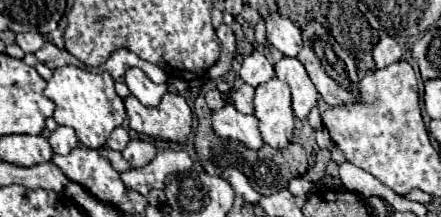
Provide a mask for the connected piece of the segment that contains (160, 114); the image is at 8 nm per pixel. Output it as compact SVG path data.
M166 92L160 104L154 108L140 104L134 96L126 96L124 106L128 112L130 128L140 134L158 140L184 142L192 132L192 110L180 94Z

